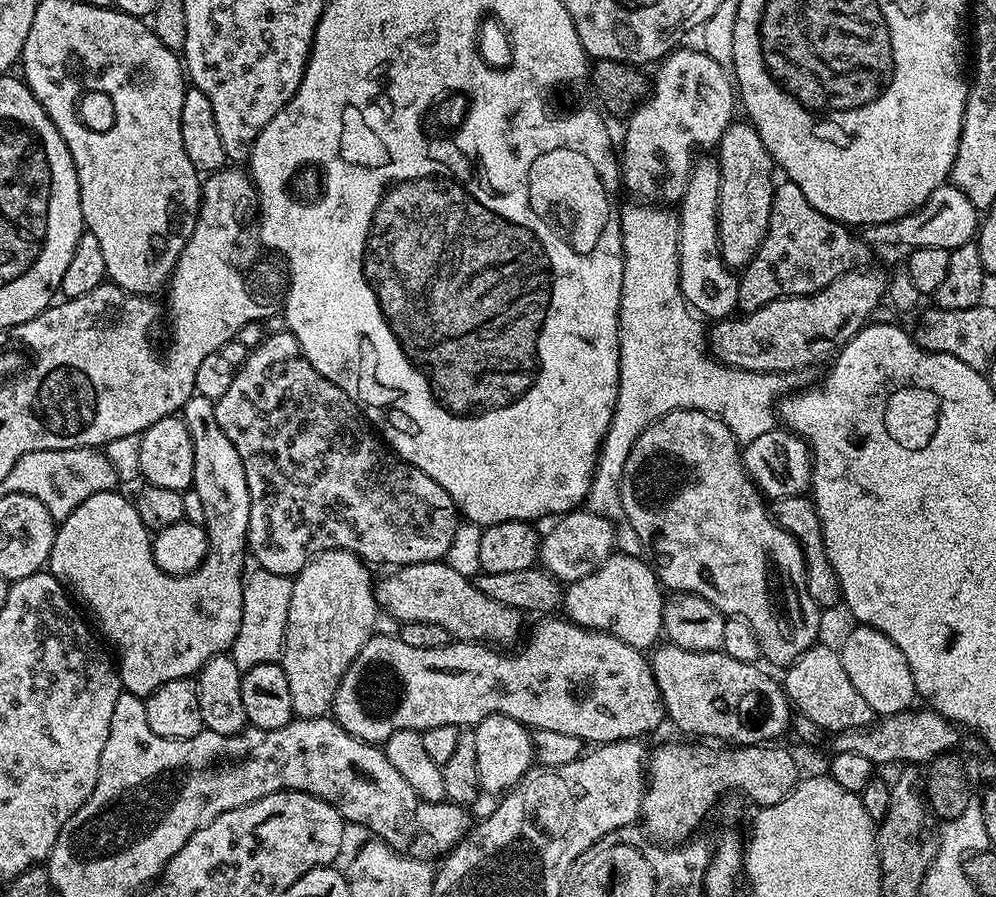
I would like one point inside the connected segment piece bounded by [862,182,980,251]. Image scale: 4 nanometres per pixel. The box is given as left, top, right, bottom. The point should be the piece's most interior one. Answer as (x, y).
(948, 219)

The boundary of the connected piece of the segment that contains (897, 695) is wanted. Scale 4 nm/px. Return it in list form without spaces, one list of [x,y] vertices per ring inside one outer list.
[[[856,624],[849,630],[844,645],[839,645],[838,651],[850,682],[854,682],[854,690],[866,698],[877,717],[893,716],[913,707],[912,700],[915,701],[917,695],[910,662],[906,662],[906,654],[894,646],[889,636],[868,624]]]

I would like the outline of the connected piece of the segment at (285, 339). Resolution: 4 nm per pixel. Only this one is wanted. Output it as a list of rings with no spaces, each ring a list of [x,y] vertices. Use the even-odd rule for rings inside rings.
[[[290,331],[269,332],[263,337],[265,340],[249,354],[244,365],[236,372],[236,377],[229,382],[221,394],[220,400],[215,401],[218,426],[230,442],[234,442],[234,450],[238,450],[238,458],[242,458],[242,470],[246,470],[246,486],[250,490],[250,526],[248,527],[247,551],[257,560],[259,567],[270,574],[295,577],[306,567],[319,552],[344,548],[359,556],[369,565],[392,564],[388,566],[403,566],[406,564],[421,564],[422,562],[443,561],[448,555],[450,546],[456,537],[458,526],[462,523],[456,510],[456,503],[430,478],[430,474],[422,474],[414,465],[408,464],[397,456],[383,439],[374,431],[364,413],[360,411],[354,400],[351,400],[341,388],[334,386],[305,358],[300,348],[298,338]]]

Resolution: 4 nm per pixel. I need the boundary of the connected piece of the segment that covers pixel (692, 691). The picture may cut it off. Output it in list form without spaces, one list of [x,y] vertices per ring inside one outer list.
[[[667,642],[653,647],[650,652],[650,663],[654,682],[658,682],[658,690],[662,694],[664,710],[669,721],[673,720],[692,738],[708,738],[713,736],[716,742],[731,742],[736,746],[745,744],[762,744],[779,741],[784,731],[789,731],[794,720],[794,709],[788,695],[784,693],[783,683],[772,676],[767,676],[760,669],[759,663],[747,664],[738,662],[738,658],[730,658],[723,650],[714,652],[695,652],[680,648]]]

